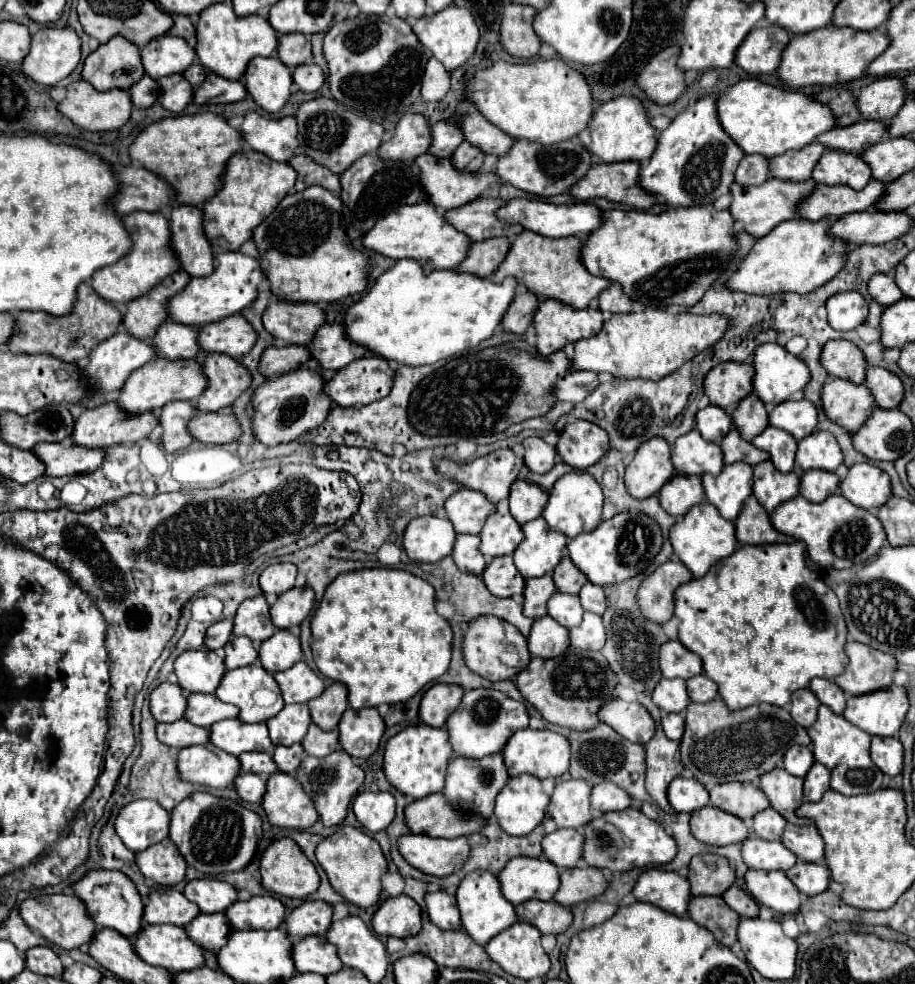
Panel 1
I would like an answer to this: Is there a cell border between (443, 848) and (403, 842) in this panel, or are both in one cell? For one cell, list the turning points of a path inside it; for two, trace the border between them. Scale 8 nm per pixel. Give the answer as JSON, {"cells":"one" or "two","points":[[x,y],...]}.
{"cells":"one","points":[[423,853]]}

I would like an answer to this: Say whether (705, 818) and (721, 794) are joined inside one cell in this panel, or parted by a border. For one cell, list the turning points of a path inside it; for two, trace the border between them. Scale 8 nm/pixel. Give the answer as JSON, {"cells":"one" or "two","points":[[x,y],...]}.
{"cells":"two","points":[[710,804],[749,822]]}

